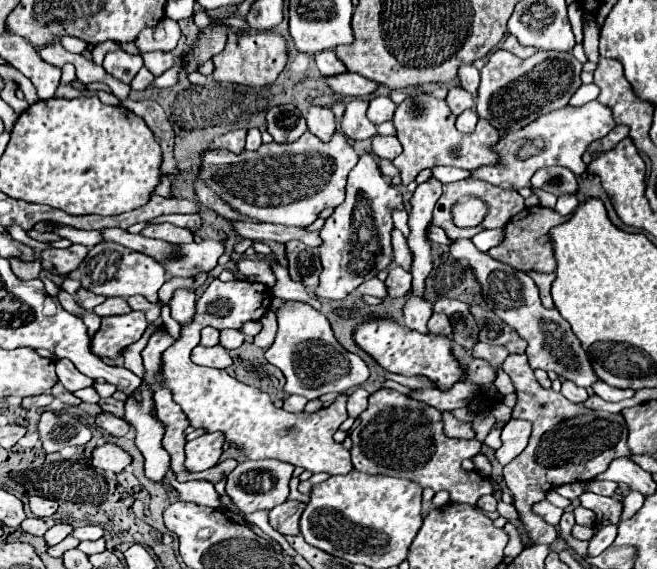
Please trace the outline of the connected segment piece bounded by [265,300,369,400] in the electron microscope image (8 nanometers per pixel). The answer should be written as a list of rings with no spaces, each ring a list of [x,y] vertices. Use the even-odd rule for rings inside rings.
[[[289,300],[279,308],[277,320],[277,338],[265,352],[265,358],[285,374],[287,394],[299,394],[307,400],[315,400],[329,392],[345,392],[353,386],[361,386],[369,378],[367,364],[357,354],[341,348],[333,336],[329,320],[309,304]]]

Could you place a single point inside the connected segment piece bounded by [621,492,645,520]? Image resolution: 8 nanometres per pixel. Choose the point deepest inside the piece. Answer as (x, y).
(634, 501)

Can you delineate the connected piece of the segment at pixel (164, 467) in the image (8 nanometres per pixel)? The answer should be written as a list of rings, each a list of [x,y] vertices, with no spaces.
[[[167,330],[163,333],[153,334],[151,338],[149,338],[149,344],[145,346],[145,350],[141,352],[141,356],[143,356],[143,364],[145,364],[145,368],[147,368],[147,378],[145,378],[145,384],[139,388],[139,394],[143,396],[143,400],[141,402],[137,402],[135,398],[129,398],[127,402],[125,402],[125,416],[127,416],[127,422],[137,430],[137,438],[135,438],[135,444],[137,444],[137,448],[143,452],[143,458],[145,458],[145,474],[147,474],[147,478],[151,478],[153,482],[161,482],[163,480],[163,476],[165,476],[165,472],[169,470],[169,454],[165,452],[165,448],[163,448],[163,444],[161,444],[161,438],[163,438],[163,432],[165,432],[165,428],[163,428],[163,424],[159,422],[159,418],[155,418],[155,416],[151,416],[151,408],[153,408],[153,392],[155,392],[155,388],[157,388],[157,384],[159,384],[159,380],[155,378],[155,374],[157,374],[157,370],[159,370],[159,364],[161,364],[161,352],[168,348],[175,341]]]

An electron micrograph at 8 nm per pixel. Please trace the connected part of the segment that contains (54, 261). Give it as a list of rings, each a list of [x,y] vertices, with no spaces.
[[[71,244],[65,250],[57,250],[57,248],[47,248],[41,252],[41,258],[51,264],[53,268],[57,268],[61,274],[69,274],[73,272],[83,258],[87,256],[87,248],[81,244]]]

